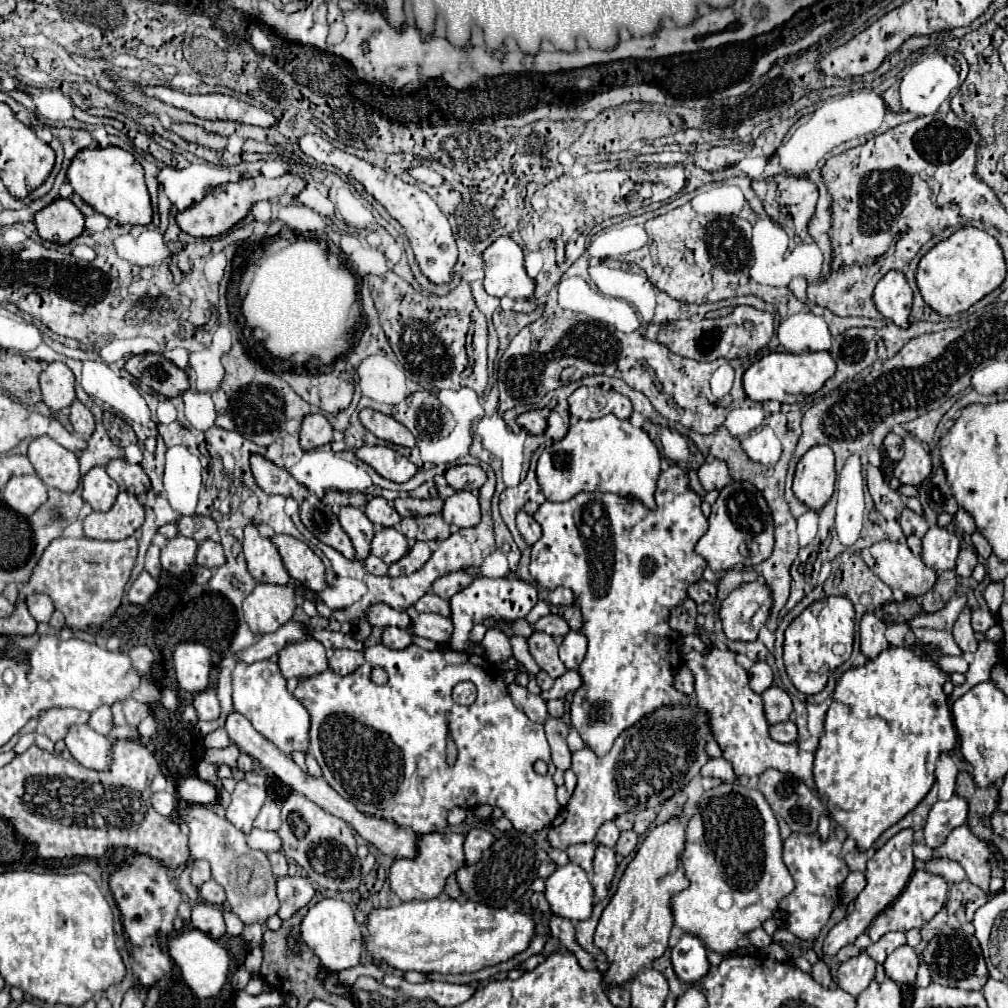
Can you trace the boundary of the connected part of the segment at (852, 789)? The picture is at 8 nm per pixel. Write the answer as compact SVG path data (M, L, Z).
M910 645L910 647L888 647L884 649L876 659L866 661L866 665L862 667L852 667L850 671L842 673L836 681L836 689L832 695L832 703L828 707L826 713L826 721L824 721L824 729L826 733L820 739L820 745L816 749L816 759L814 759L814 781L816 781L816 789L818 793L822 793L826 797L826 805L830 809L832 819L848 833L856 839L858 849L866 851L888 827L892 827L894 823L898 823L908 811L912 811L930 791L930 787L934 785L934 767L936 761L942 753L954 751L956 747L956 731L954 731L954 723L952 723L952 713L948 709L948 695L944 693L944 683L948 681L948 673L944 673L938 665L938 657L928 651L924 645Z

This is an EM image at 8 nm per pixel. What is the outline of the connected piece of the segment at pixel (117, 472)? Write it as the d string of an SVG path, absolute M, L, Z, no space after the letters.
M122 457L110 459L110 463L106 465L108 475L118 483L118 487L122 491L130 491L134 495L142 495L148 491L150 487L150 479L144 473L144 469L140 465L132 465Z

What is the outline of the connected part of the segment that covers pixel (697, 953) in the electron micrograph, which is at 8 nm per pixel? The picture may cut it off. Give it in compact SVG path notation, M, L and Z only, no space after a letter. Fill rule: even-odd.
M682 933L676 947L672 947L672 965L680 981L694 985L708 973L708 957L702 939Z

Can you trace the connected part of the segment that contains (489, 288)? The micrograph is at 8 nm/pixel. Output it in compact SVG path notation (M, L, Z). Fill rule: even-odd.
M510 237L496 239L482 255L484 259L484 289L492 297L522 299L534 295L534 279L528 277L522 249Z

